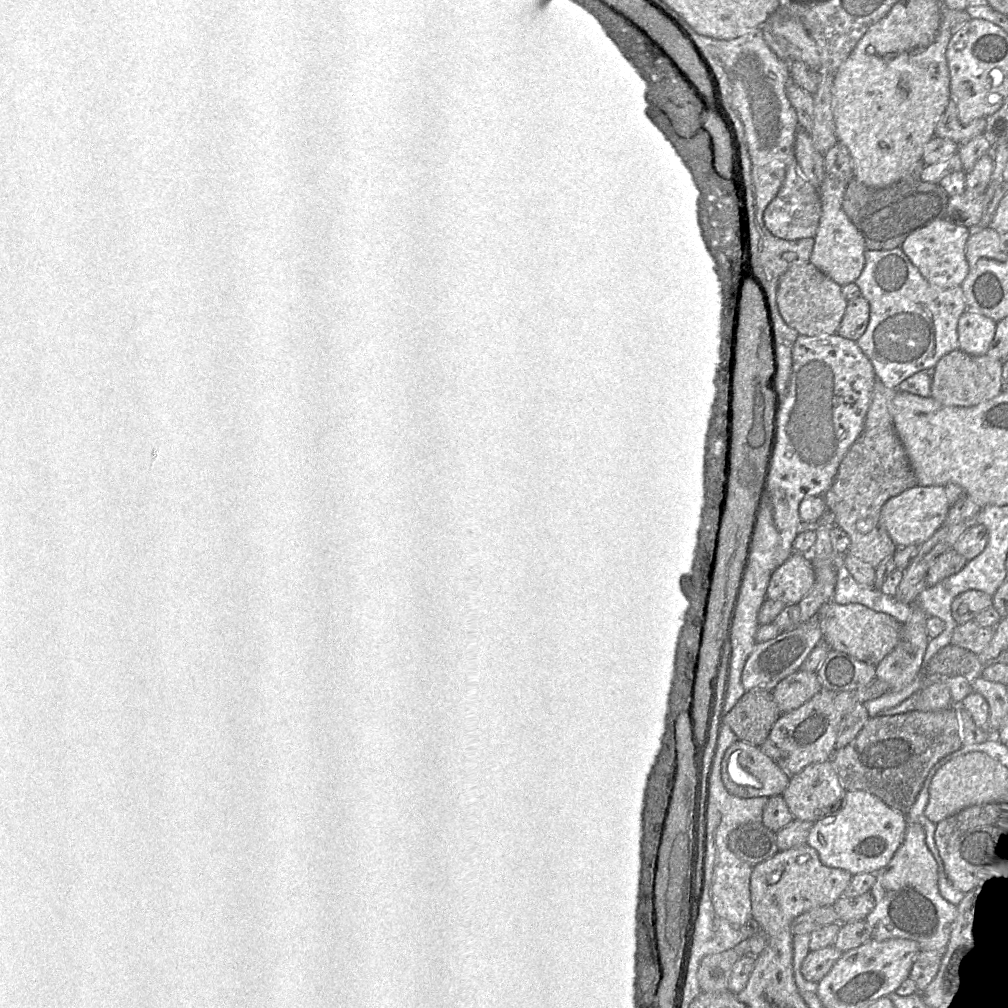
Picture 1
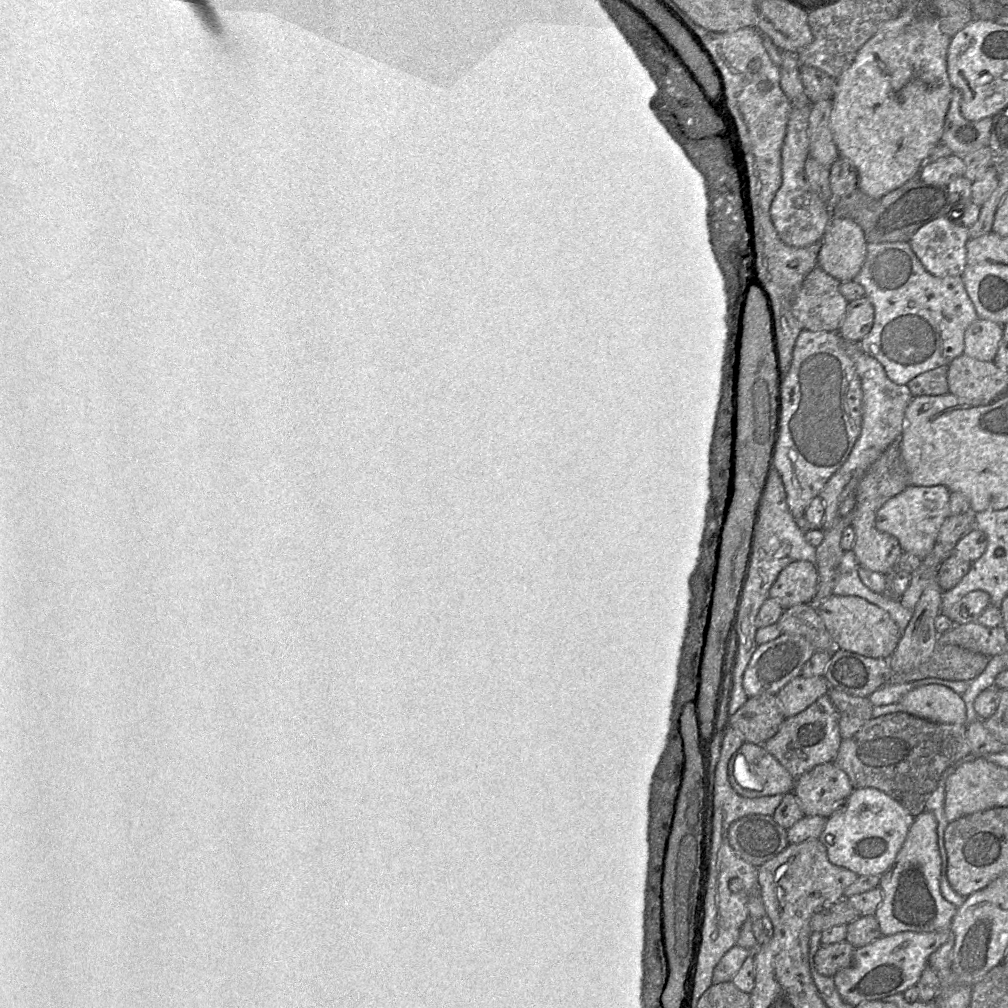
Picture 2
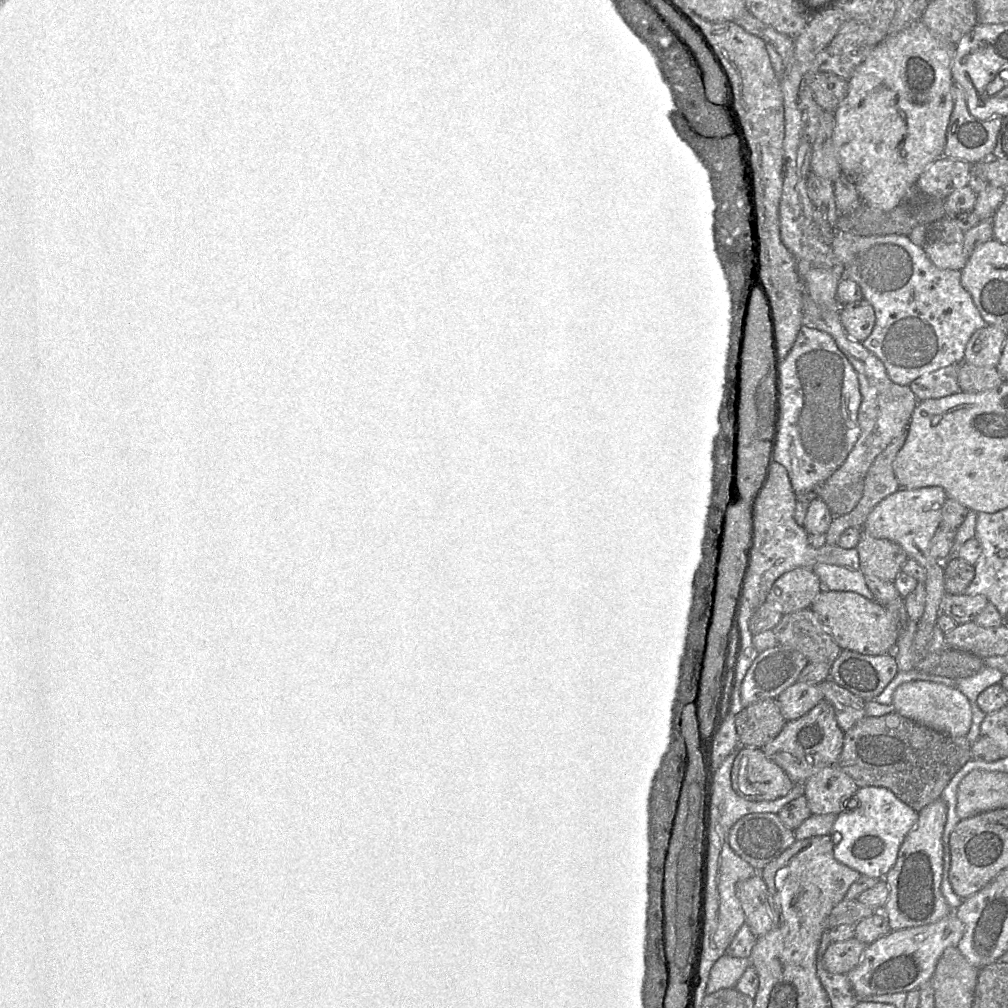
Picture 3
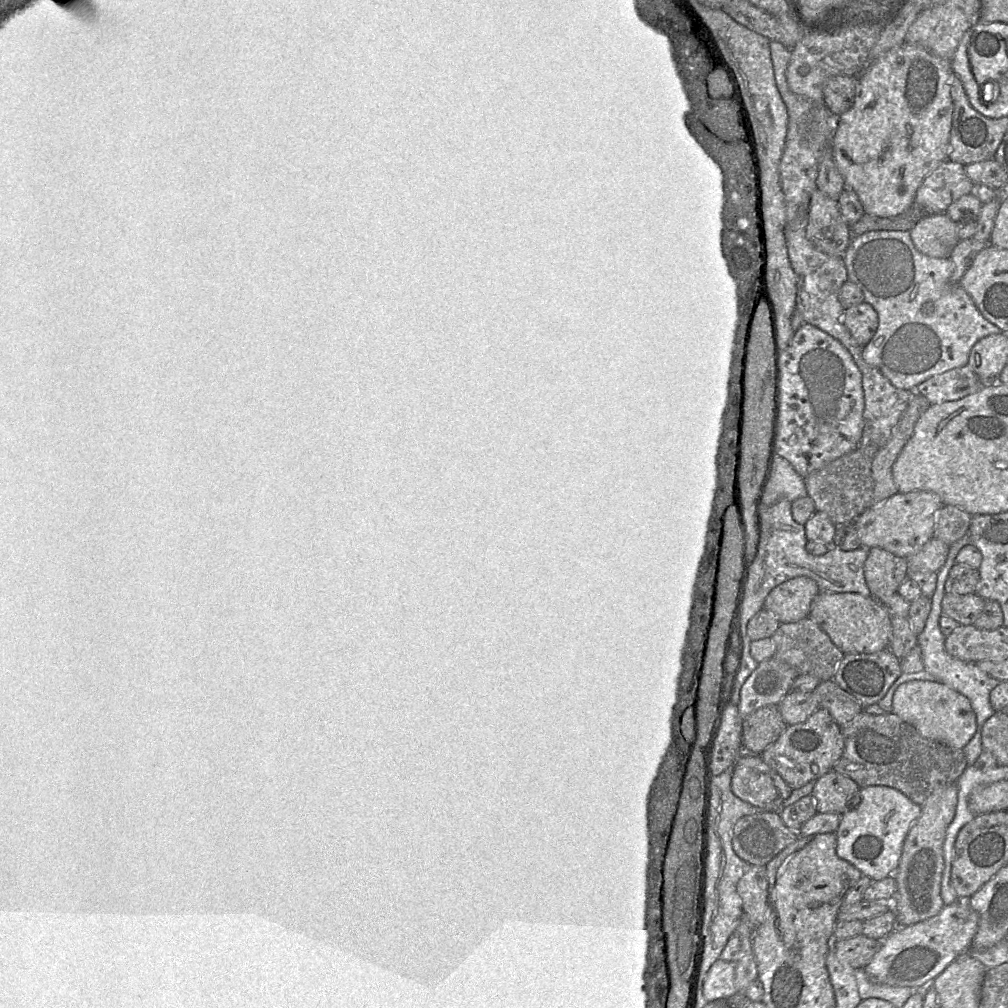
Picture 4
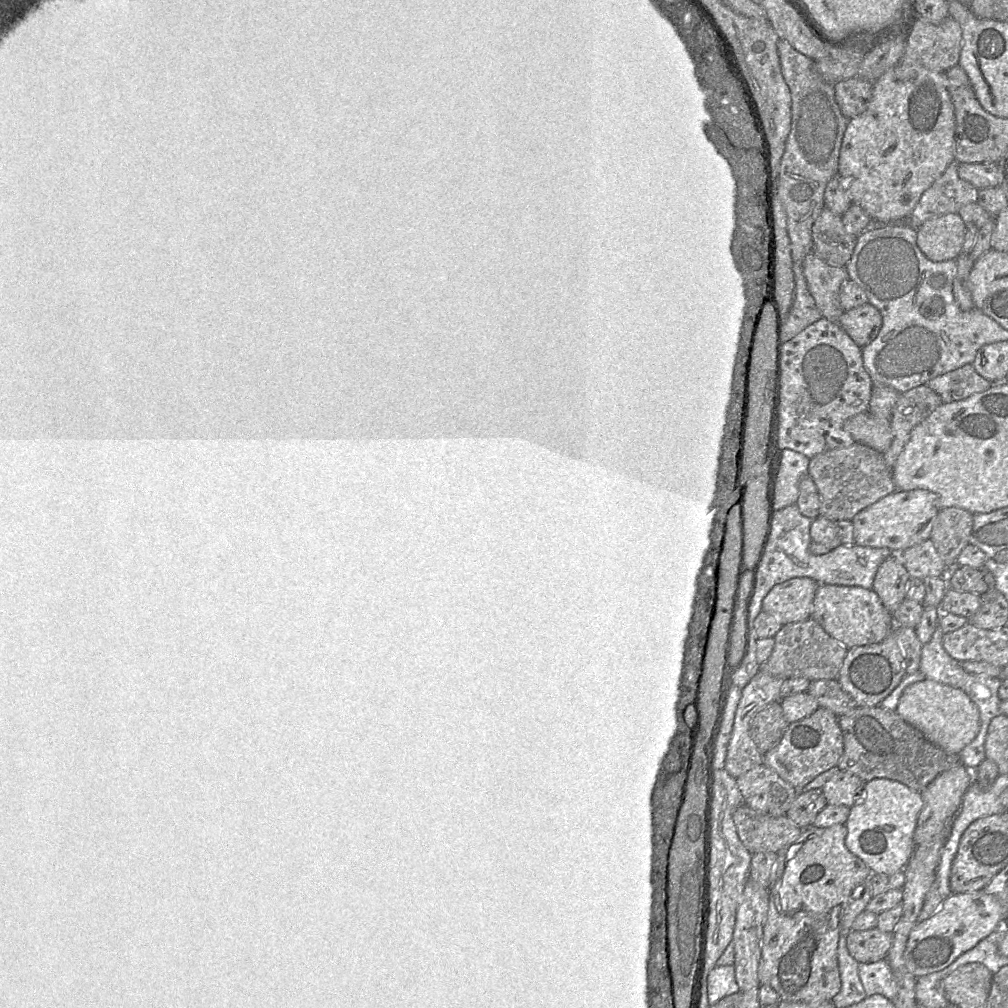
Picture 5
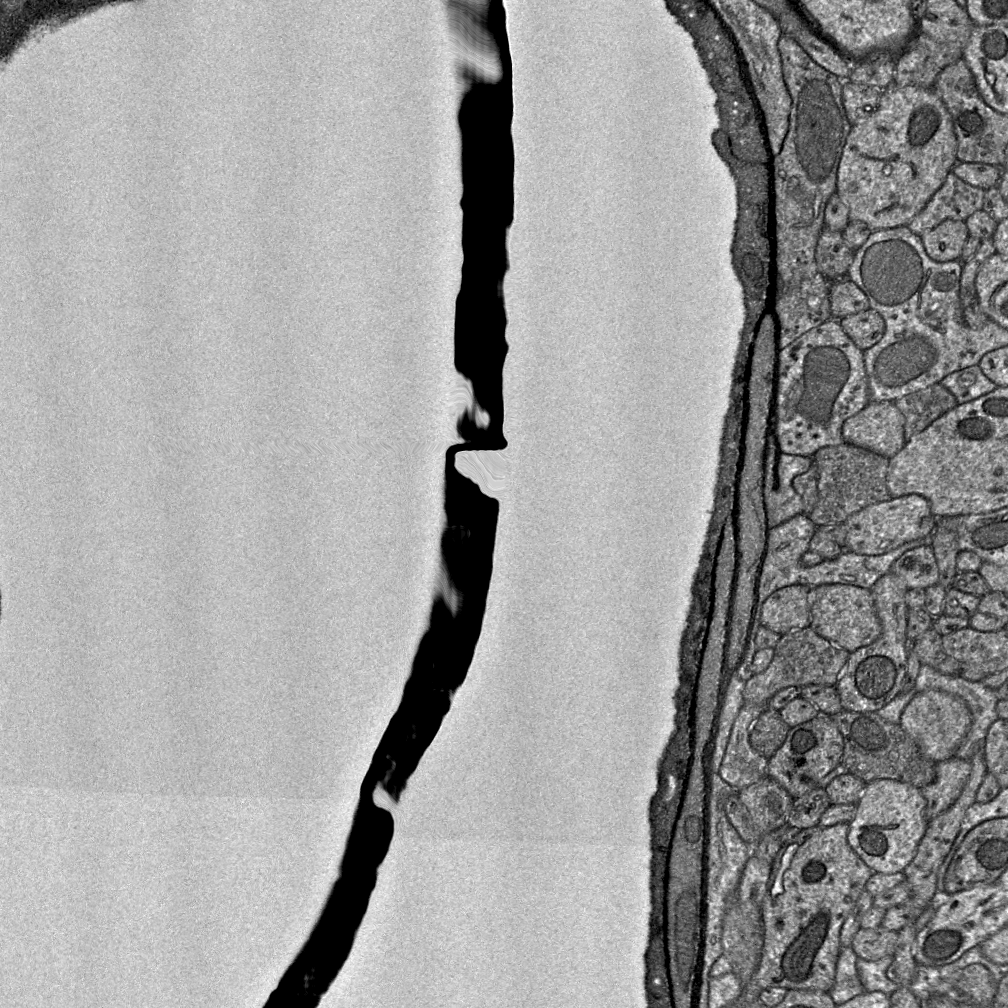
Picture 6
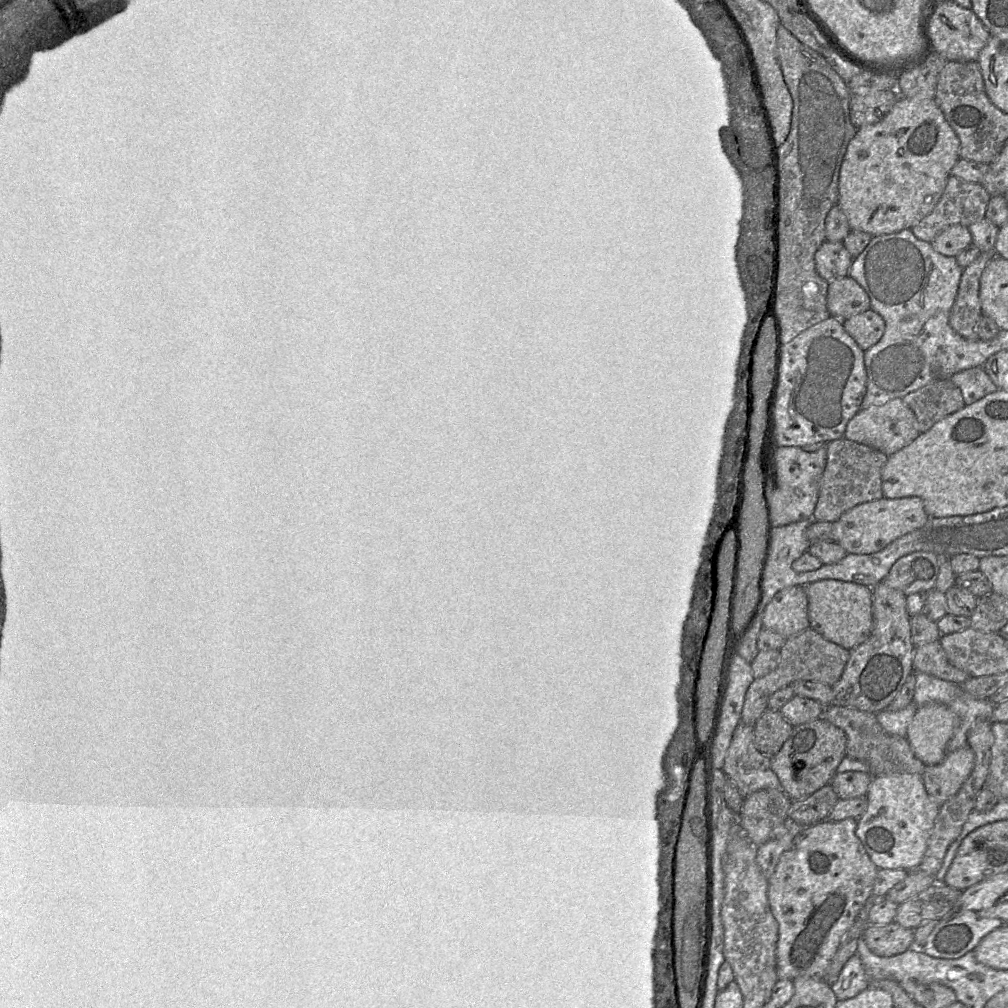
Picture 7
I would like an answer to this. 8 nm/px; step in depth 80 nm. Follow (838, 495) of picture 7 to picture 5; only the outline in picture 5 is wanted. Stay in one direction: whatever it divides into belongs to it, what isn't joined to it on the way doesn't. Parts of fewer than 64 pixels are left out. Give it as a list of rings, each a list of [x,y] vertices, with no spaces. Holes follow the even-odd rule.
[[[859,443],[813,457],[807,476],[813,480],[820,496],[819,515],[833,522],[851,521],[857,513],[896,490],[883,454]]]

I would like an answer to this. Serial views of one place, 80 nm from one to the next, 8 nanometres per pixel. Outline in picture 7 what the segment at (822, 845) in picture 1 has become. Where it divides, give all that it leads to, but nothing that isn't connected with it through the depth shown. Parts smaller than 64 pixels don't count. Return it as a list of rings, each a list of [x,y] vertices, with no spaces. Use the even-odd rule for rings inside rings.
[[[896,773],[873,777],[865,795],[868,805],[864,814],[858,818],[856,835],[872,862],[878,869],[917,869],[927,849],[928,839],[941,806],[927,793],[922,775]]]

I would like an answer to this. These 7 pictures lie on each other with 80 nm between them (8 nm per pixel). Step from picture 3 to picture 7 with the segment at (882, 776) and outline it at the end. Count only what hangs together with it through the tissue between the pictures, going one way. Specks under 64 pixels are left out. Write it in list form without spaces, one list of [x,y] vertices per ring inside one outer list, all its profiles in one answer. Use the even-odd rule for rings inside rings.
[[[831,704],[824,708],[820,718],[842,729],[847,737],[846,756],[866,763],[873,777],[896,773],[922,775],[926,765],[919,760],[906,737],[886,732],[878,723],[876,714],[858,710],[854,707],[842,707]]]

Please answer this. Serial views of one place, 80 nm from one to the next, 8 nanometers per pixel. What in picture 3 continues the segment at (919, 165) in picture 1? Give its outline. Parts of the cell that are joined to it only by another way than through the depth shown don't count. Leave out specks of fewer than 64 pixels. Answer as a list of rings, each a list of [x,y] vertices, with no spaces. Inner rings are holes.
[[[915,185],[890,211],[883,211],[862,202],[851,212],[840,213],[836,231],[845,231],[857,236],[909,235],[918,225],[933,225],[945,217],[944,200],[920,191]]]

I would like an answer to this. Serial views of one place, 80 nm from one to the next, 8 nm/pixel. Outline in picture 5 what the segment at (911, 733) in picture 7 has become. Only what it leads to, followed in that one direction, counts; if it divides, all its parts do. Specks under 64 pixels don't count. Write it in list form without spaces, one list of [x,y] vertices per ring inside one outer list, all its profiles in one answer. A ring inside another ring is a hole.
[[[930,679],[907,686],[895,711],[917,728],[928,741],[949,753],[959,754],[979,731],[978,711],[967,694],[958,688]]]

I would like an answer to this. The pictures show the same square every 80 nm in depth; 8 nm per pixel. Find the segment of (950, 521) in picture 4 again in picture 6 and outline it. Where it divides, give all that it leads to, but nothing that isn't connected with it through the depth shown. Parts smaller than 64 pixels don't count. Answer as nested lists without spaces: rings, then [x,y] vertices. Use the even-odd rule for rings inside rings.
[[[938,521],[936,527],[929,537],[929,544],[934,551],[936,562],[939,570],[939,581],[938,583],[945,588],[951,587],[952,581],[957,574],[957,556],[960,552],[958,545],[957,533],[953,530],[938,527]]]

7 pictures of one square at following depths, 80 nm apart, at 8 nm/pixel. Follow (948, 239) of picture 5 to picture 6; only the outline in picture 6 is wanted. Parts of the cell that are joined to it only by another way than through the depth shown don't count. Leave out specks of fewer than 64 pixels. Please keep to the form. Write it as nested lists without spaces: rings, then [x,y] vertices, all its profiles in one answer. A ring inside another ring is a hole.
[[[946,219],[925,232],[921,240],[927,255],[935,262],[959,261],[970,236],[965,221]]]

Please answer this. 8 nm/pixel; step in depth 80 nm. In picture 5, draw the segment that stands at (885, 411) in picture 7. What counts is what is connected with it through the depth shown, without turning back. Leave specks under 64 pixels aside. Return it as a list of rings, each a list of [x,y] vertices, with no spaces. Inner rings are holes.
[[[868,411],[847,420],[845,430],[855,443],[868,446],[882,454],[890,447],[893,439],[890,420],[875,418]]]

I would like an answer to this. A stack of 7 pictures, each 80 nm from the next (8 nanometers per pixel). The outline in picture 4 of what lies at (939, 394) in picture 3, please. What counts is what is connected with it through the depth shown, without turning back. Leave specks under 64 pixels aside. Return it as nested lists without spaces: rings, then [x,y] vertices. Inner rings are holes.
[[[966,365],[935,375],[913,391],[926,397],[931,404],[940,404],[974,394],[983,386],[983,381]]]

